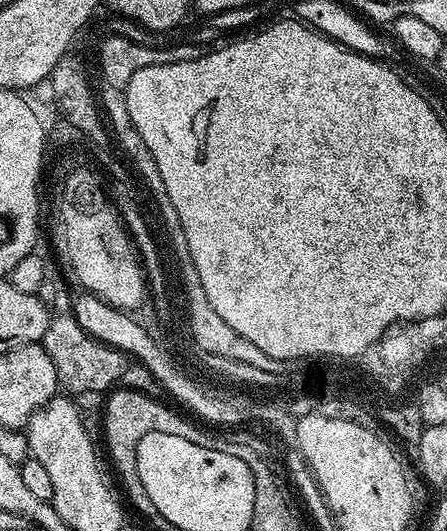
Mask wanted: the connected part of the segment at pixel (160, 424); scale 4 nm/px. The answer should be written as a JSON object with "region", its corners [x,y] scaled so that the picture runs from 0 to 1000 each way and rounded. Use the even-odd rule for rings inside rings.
{"region":[[[255,733],[235,746],[237,751],[237,783],[228,789],[228,812],[237,817],[237,849],[246,855],[246,864],[255,870],[260,885],[273,893],[273,910],[282,915],[282,925],[291,930],[291,940],[309,955],[324,957],[329,953],[327,930],[322,928],[322,913],[313,908],[313,883],[304,883],[304,846],[313,838],[313,823],[331,823],[331,815],[342,812],[385,810],[407,819],[427,819],[430,823],[447,823],[456,817],[452,804],[425,798],[421,791],[405,789],[394,776],[380,766],[369,766],[353,751],[342,751],[336,744],[324,744],[318,736],[264,736],[273,733]]]}

